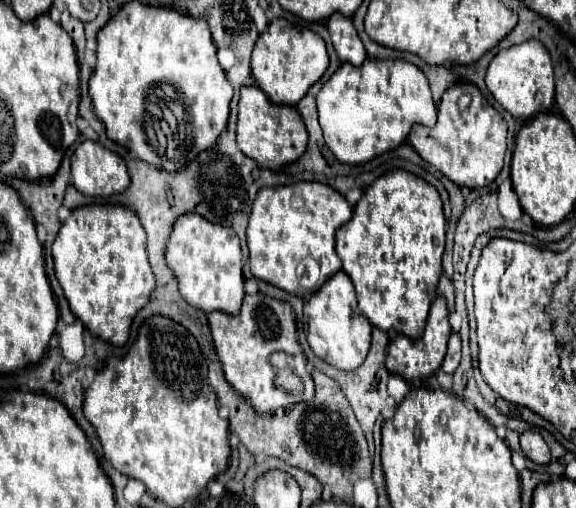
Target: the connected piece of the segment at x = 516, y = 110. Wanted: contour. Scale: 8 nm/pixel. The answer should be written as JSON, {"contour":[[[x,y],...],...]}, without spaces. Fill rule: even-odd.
{"contour":[[[522,42],[500,50],[486,70],[486,88],[494,100],[518,120],[548,110],[554,100],[554,70],[550,54],[540,42]]]}

